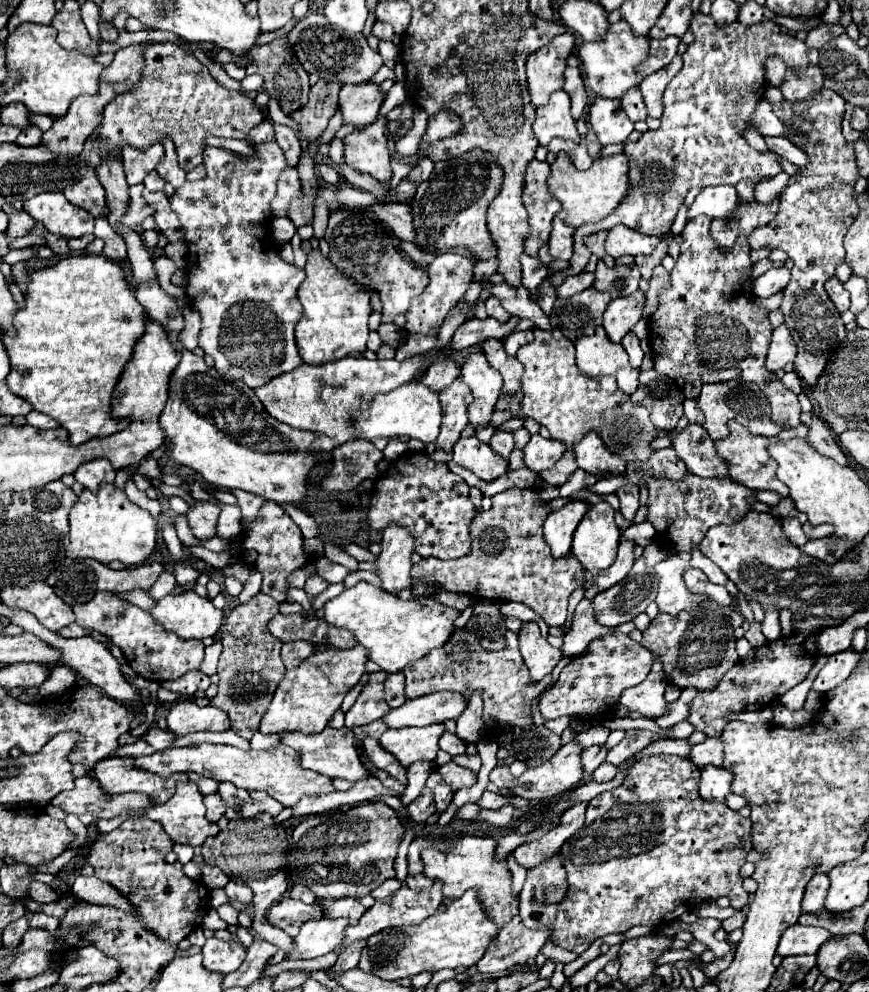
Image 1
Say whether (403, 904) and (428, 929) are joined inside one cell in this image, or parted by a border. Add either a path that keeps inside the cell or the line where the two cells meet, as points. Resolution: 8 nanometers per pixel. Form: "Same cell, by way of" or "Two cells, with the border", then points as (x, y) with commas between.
Two cells, with the border (366, 940), (373, 934), (382, 932), (387, 928), (419, 925), (442, 907)

